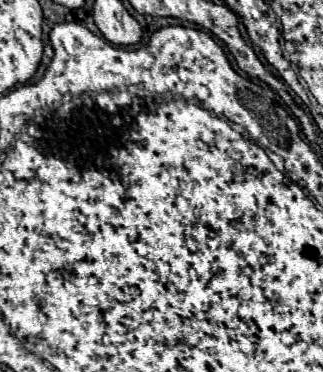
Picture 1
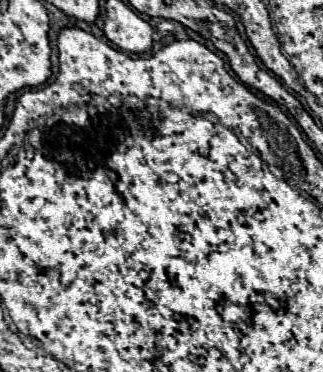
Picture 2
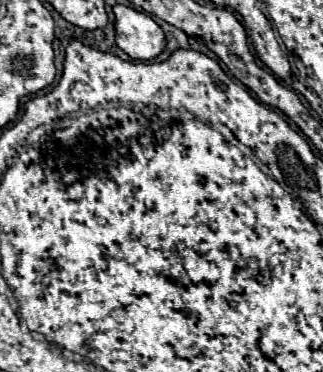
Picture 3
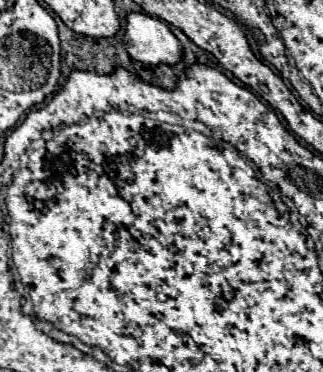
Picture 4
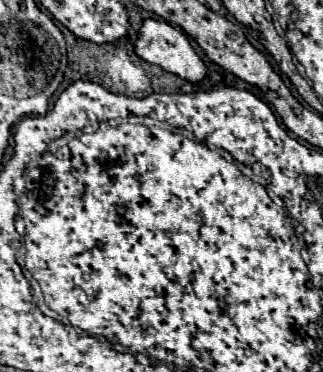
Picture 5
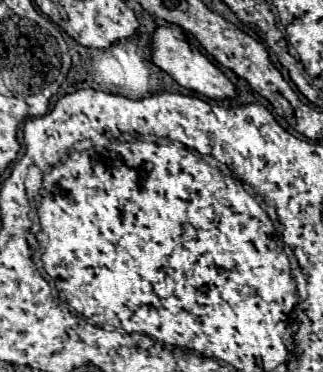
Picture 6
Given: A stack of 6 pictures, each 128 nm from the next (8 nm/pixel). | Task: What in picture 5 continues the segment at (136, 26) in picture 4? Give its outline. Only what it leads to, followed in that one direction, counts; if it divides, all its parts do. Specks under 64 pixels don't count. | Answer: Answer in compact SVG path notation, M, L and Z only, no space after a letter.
M148 18L142 22L140 30L138 30L138 38L136 38L136 44L134 44L134 52L150 62L150 64L158 64L162 70L166 72L172 72L188 82L200 82L204 76L206 76L206 66L204 62L200 60L200 56L194 52L194 48L190 46L186 34L182 34L180 30L176 30L172 24L164 22L164 20L154 20L154 18Z

